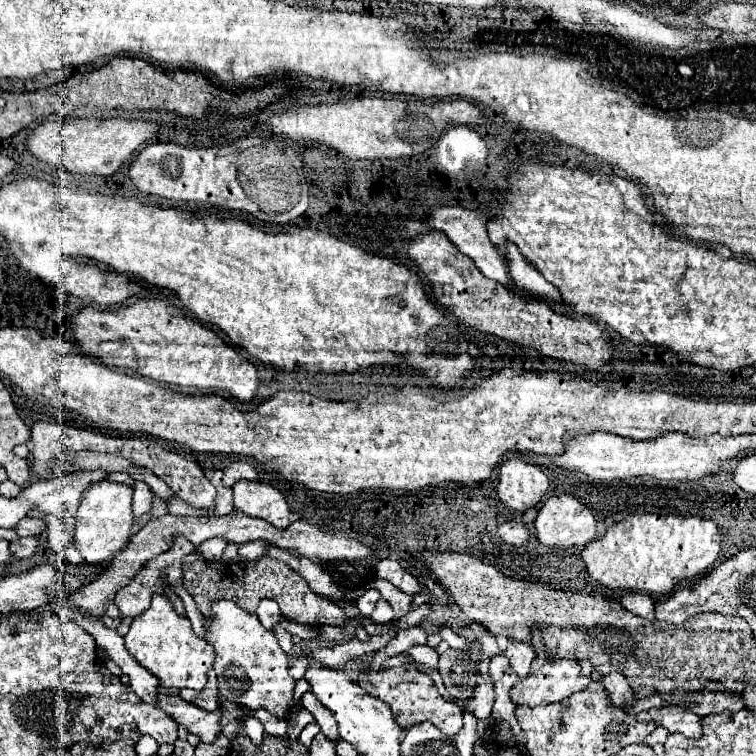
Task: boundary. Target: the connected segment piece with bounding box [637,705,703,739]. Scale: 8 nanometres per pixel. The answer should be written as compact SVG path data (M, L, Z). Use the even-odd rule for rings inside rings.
M673 705L673 709L653 709L653 711L643 711L637 715L639 721L655 721L663 725L669 733L683 733L685 737L697 739L703 735L703 717L695 715L691 709L683 705Z

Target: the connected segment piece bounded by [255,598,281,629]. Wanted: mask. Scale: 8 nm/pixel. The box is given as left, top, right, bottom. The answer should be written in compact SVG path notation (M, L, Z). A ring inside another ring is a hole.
M264 598L261 601L261 605L257 607L257 611L255 611L257 615L266 615L266 619L269 619L269 629L273 627L273 625L277 625L279 623L279 617L281 617L281 611L279 611L279 605L273 601L273 599Z

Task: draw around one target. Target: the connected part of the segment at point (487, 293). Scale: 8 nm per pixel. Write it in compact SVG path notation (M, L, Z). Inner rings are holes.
M429 231L413 239L409 243L409 257L423 271L437 303L455 313L467 325L505 341L533 347L547 357L585 365L591 371L599 371L613 359L615 347L611 345L611 337L595 321L567 317L555 313L543 301L525 301L519 295L509 293L509 289L497 285L497 281L487 279L469 257L459 253L457 247L445 239L441 231Z

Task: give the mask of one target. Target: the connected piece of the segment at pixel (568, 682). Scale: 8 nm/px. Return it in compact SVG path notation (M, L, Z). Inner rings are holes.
M533 629L531 633L531 645L535 649L535 661L531 663L531 671L525 679L519 679L513 687L511 687L511 701L515 705L547 705L547 703L557 703L569 695L583 691L591 683L589 675L581 673L579 661L571 661L571 659L549 659L547 649L545 649L545 641L541 637L539 629Z

